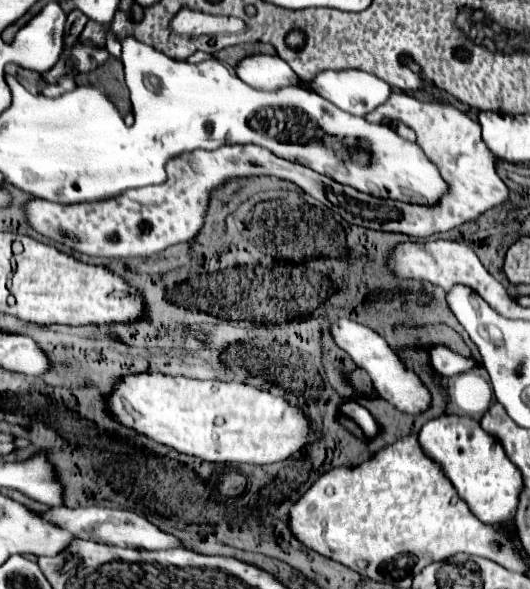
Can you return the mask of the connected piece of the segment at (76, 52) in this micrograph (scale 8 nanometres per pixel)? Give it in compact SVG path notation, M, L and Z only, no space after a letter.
M76 43L72 49L66 49L62 53L62 57L64 55L74 59L74 65L76 65L78 71L92 71L92 69L96 69L98 65L102 65L110 57L106 49L96 49L92 45L86 47L86 45L80 45L80 43Z

